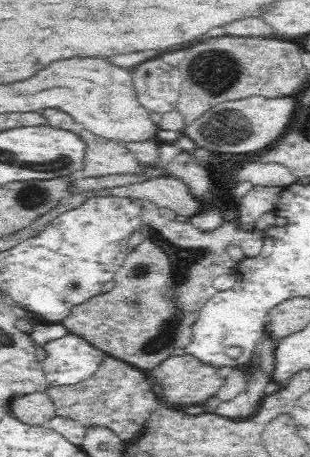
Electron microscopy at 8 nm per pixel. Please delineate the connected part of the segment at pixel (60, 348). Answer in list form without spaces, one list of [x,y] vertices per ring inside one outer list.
[[[70,333],[41,345],[40,349],[44,351],[40,365],[47,388],[82,383],[106,356]]]

